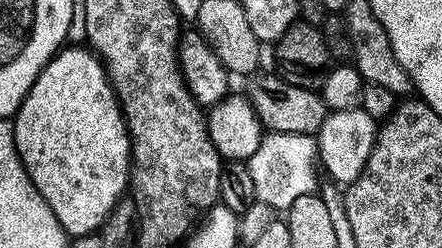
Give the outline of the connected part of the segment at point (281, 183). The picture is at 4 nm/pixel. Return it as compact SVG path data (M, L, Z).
M274 131L265 133L259 148L247 162L249 171L252 172L256 200L268 204L275 211L287 211L297 197L313 193L317 189L314 172L316 159L317 141L311 135Z

